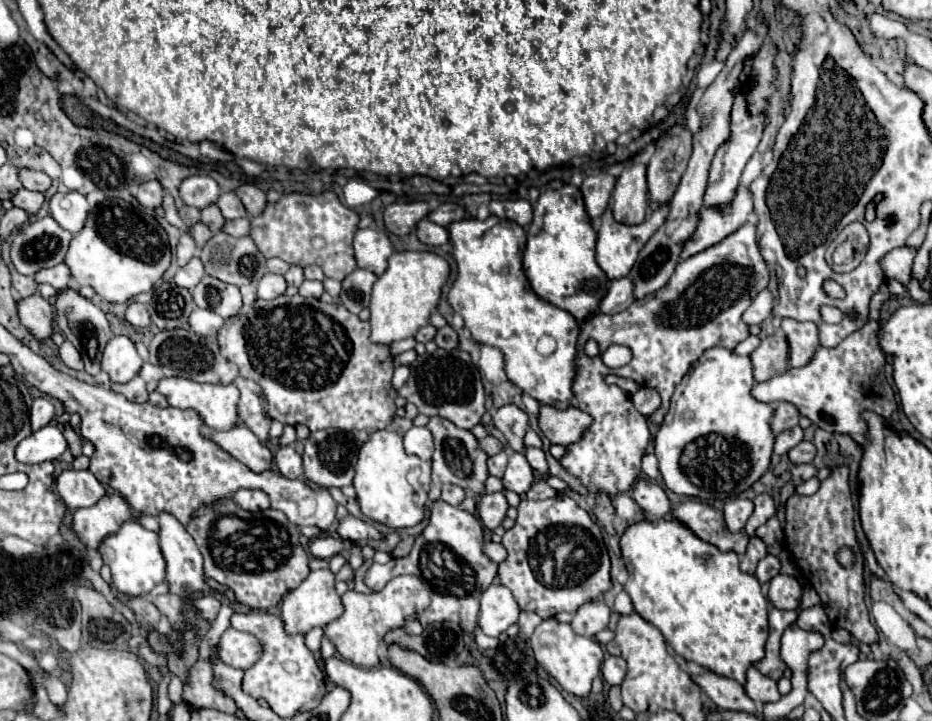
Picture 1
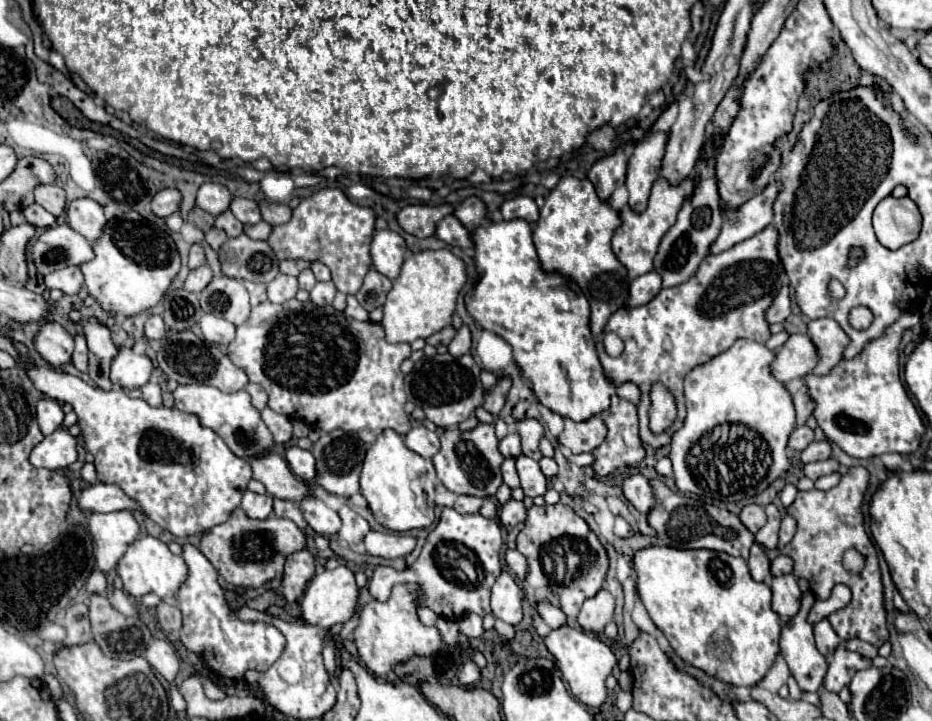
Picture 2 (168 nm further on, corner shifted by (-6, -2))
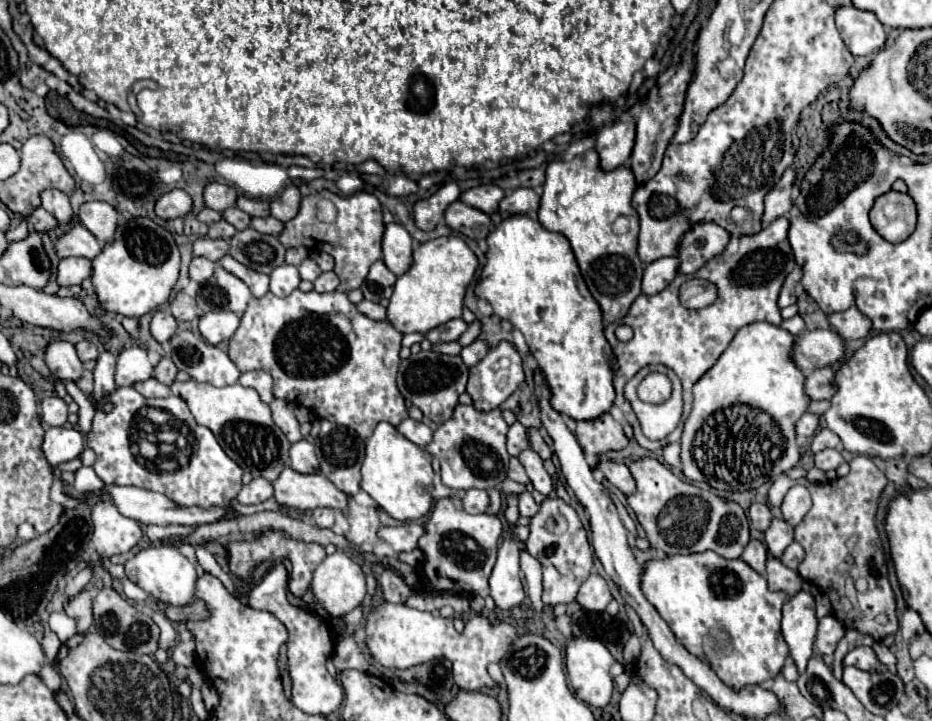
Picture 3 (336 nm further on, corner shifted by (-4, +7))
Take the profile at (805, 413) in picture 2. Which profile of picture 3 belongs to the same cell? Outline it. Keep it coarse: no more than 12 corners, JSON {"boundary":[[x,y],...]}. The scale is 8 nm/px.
{"boundary":[[835,370],[807,372],[805,392],[811,400],[831,398]]}

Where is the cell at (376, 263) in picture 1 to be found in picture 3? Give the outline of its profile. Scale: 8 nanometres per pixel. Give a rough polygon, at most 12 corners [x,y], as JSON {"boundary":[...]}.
{"boundary":[[397,222],[383,234],[383,262],[401,276],[413,264],[411,234]]}

